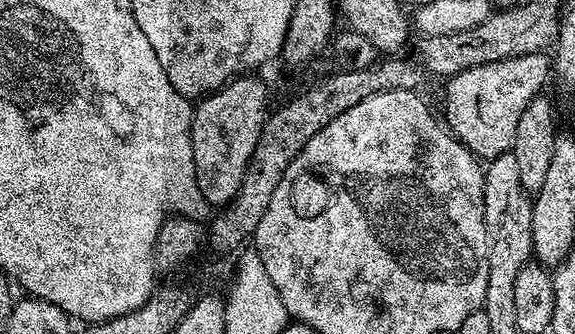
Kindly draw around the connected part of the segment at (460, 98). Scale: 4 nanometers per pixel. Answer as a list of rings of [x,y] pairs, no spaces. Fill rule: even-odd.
[[[546,52],[510,57],[504,61],[485,63],[481,67],[461,71],[446,82],[447,94],[443,97],[443,109],[447,112],[445,124],[454,133],[455,138],[476,157],[480,159],[499,157],[514,146],[522,112],[525,111],[525,107],[529,107],[533,98],[544,92],[543,84],[546,83],[547,76],[552,76],[552,73],[553,65]]]

